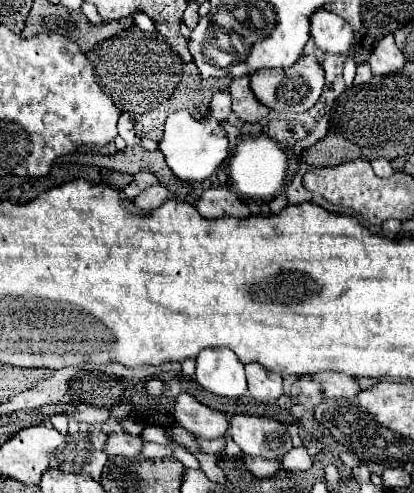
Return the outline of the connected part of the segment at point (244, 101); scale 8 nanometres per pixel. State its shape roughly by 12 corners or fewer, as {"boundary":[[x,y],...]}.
{"boundary":[[249,76],[233,78],[229,92],[241,122],[257,124],[269,110],[249,88]]}

